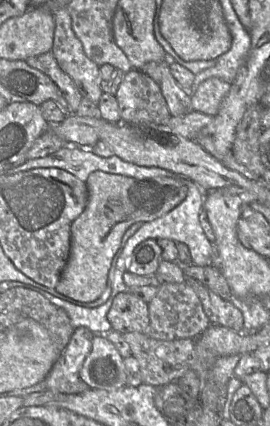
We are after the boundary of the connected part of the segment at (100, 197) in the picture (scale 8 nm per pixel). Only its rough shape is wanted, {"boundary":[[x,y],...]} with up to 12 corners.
{"boundary":[[93,171],[54,288],[106,288],[126,230],[187,196],[185,178]]}

